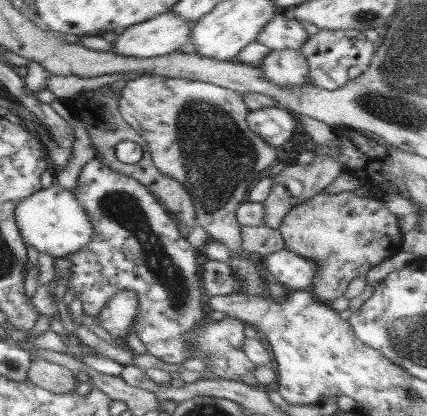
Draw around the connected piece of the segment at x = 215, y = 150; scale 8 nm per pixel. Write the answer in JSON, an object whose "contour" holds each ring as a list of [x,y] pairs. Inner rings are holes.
{"contour":[[[141,74],[136,79],[124,82],[117,104],[122,118],[146,141],[154,167],[189,193],[196,212],[197,226],[203,226],[209,240],[221,242],[233,252],[228,263],[239,280],[235,294],[249,297],[259,295],[264,299],[265,280],[255,269],[255,257],[243,250],[241,226],[236,219],[236,212],[237,207],[247,201],[251,185],[279,161],[277,148],[249,128],[247,113],[250,109],[243,100],[243,94],[201,80]]]}

